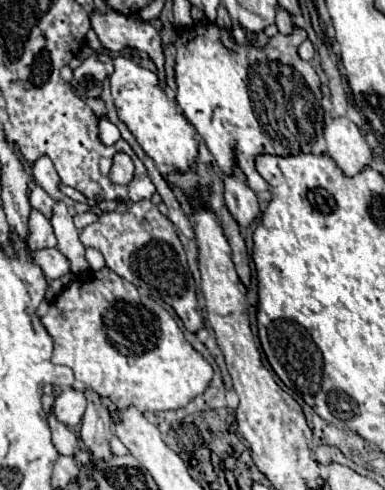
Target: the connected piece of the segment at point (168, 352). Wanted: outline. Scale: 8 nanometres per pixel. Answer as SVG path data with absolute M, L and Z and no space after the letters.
M109 267L99 271L83 271L75 275L65 291L61 291L41 319L53 337L55 351L51 361L73 369L75 379L95 389L101 397L111 399L117 407L125 409L135 405L145 411L175 411L185 407L193 397L203 393L211 383L211 365L185 341L175 319L151 297L141 295L133 283L119 277Z

